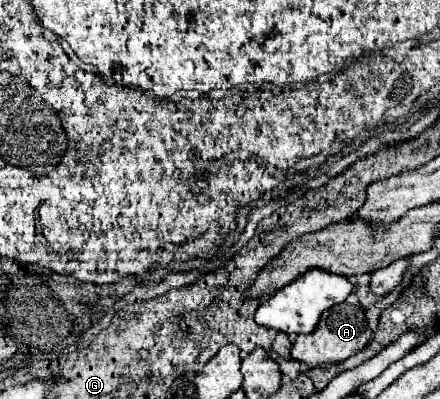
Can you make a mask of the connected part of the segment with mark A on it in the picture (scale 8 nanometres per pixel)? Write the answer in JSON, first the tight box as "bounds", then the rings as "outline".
{"bounds":[291,302,373,366],"outline":[[[341,302],[339,306],[331,306],[331,310],[325,310],[321,314],[319,326],[311,334],[299,334],[291,346],[291,356],[299,362],[305,362],[307,366],[319,366],[319,364],[333,364],[343,362],[345,358],[357,354],[361,348],[365,348],[371,340],[373,332],[367,326],[365,314],[361,308],[355,308],[347,302]]]}

